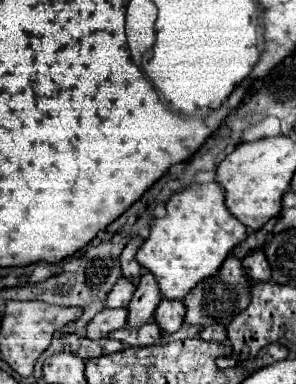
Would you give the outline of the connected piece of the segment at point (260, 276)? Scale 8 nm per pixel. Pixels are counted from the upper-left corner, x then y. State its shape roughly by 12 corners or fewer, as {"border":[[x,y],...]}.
{"border":[[262,250],[242,260],[254,282],[268,282],[272,270]]}

